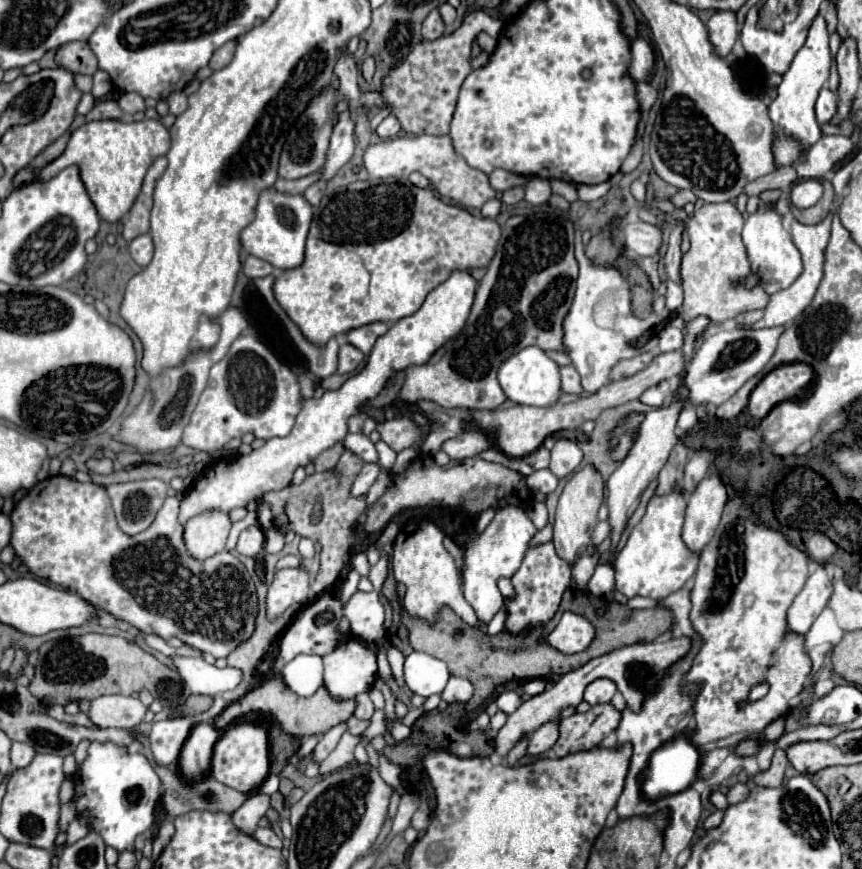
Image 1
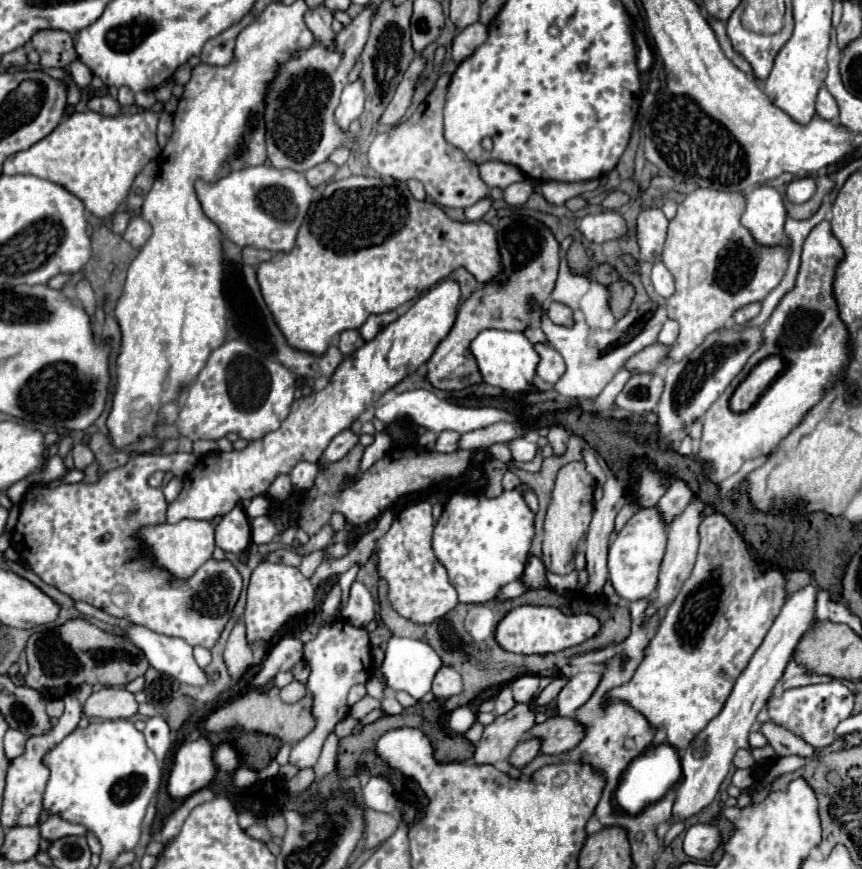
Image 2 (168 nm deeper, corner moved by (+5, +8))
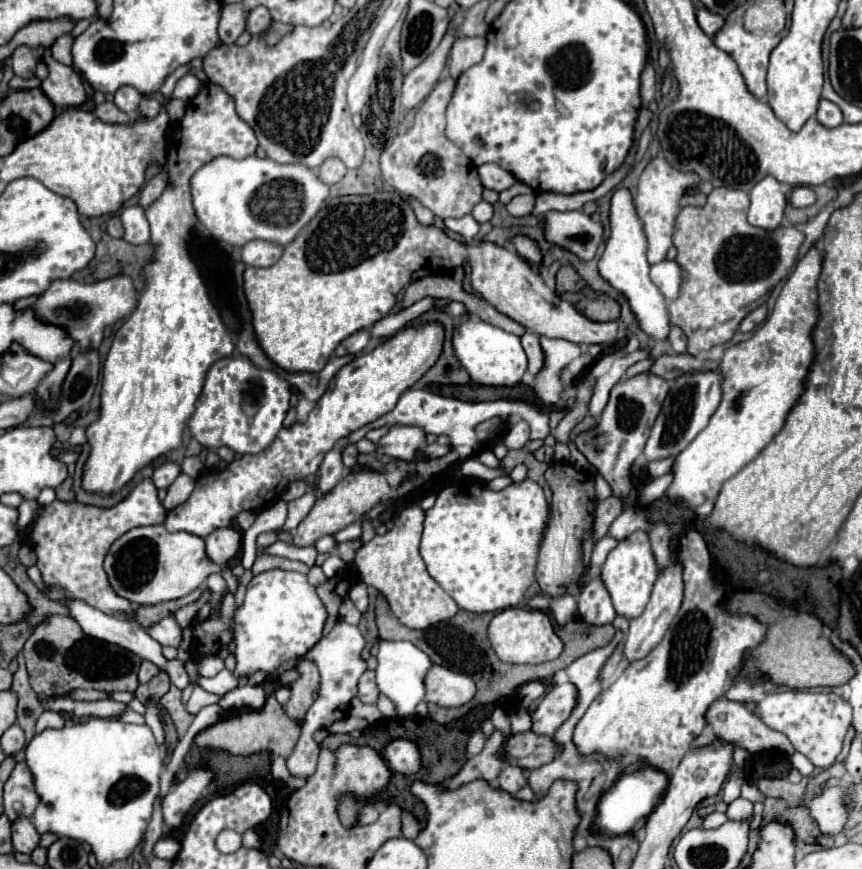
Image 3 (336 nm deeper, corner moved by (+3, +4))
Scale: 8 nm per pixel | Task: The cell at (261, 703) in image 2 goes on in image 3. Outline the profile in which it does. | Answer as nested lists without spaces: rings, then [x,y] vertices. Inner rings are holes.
[[[271,695],[267,697],[265,705],[257,711],[249,711],[249,713],[243,713],[207,727],[195,737],[195,745],[203,749],[221,749],[221,751],[227,751],[229,755],[245,755],[245,757],[259,751],[271,751],[287,759],[289,753],[293,753],[293,745],[297,743],[299,731],[301,731],[299,723],[287,717],[283,707]]]

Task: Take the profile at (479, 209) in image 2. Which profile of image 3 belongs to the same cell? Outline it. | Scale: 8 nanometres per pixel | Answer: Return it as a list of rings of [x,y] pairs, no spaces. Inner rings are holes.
[[[465,215],[461,219],[443,219],[443,225],[447,229],[459,233],[465,241],[471,241],[479,233],[479,223],[471,215]]]

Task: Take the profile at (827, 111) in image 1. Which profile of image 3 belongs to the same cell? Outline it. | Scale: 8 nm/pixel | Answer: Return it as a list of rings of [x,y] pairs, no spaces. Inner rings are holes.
[[[821,99],[819,109],[817,109],[817,121],[825,127],[837,127],[843,123],[843,113],[837,105],[833,105],[831,101]]]

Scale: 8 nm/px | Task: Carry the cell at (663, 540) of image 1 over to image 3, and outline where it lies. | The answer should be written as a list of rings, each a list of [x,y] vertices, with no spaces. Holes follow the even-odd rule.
[[[635,531],[623,541],[619,541],[619,545],[607,555],[607,561],[601,567],[601,581],[611,595],[615,611],[617,615],[623,615],[627,619],[639,617],[643,613],[655,579],[657,579],[657,563],[651,553],[649,535],[645,531]]]

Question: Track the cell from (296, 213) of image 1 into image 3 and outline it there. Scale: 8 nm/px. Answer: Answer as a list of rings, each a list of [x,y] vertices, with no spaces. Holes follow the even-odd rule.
[[[221,155],[195,171],[195,175],[191,177],[191,197],[197,221],[219,241],[237,247],[243,247],[253,239],[289,245],[297,237],[297,233],[319,213],[321,205],[329,197],[329,185],[323,183],[313,169],[301,163],[279,165],[271,157],[249,155],[245,159],[233,159]]]

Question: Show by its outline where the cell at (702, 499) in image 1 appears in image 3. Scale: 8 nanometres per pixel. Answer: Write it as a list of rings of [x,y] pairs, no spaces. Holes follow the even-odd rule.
[[[675,559],[655,581],[651,599],[643,611],[641,617],[633,619],[627,631],[627,639],[625,639],[625,649],[623,649],[623,657],[633,663],[639,661],[643,657],[647,657],[647,653],[651,653],[663,639],[667,627],[671,625],[673,617],[677,615],[677,609],[681,607],[681,593],[683,593],[683,581],[681,581],[681,563]]]

